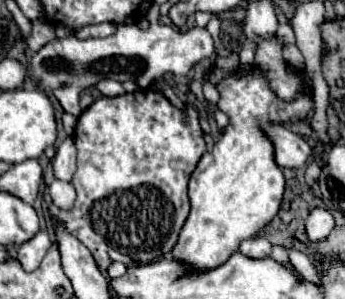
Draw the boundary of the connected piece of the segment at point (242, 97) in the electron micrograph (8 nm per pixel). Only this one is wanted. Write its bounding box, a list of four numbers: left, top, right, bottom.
[172,68,314,270]

